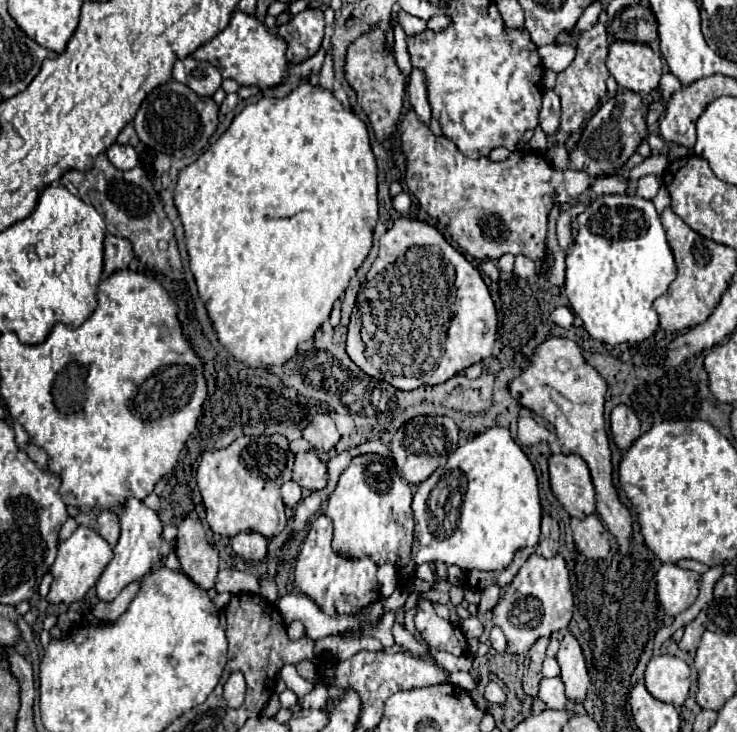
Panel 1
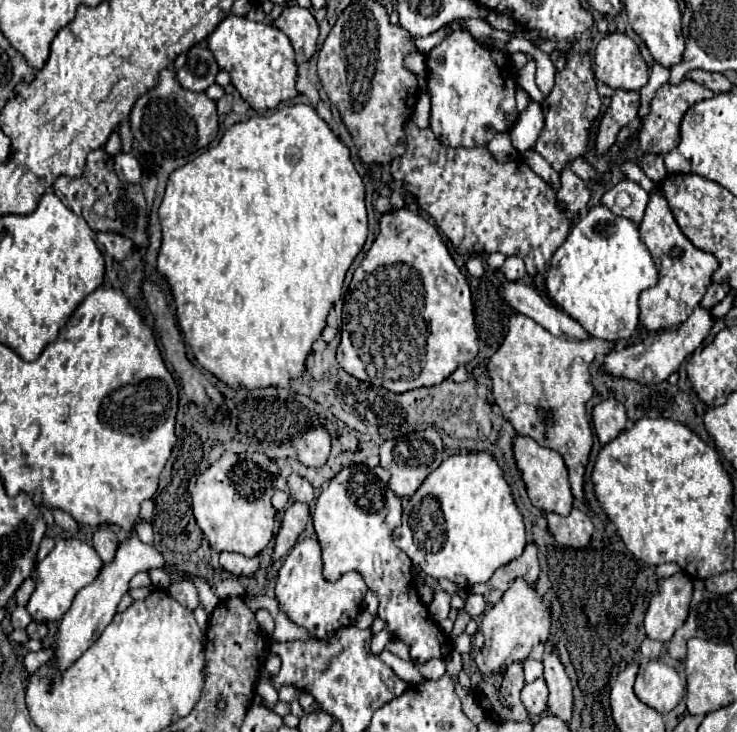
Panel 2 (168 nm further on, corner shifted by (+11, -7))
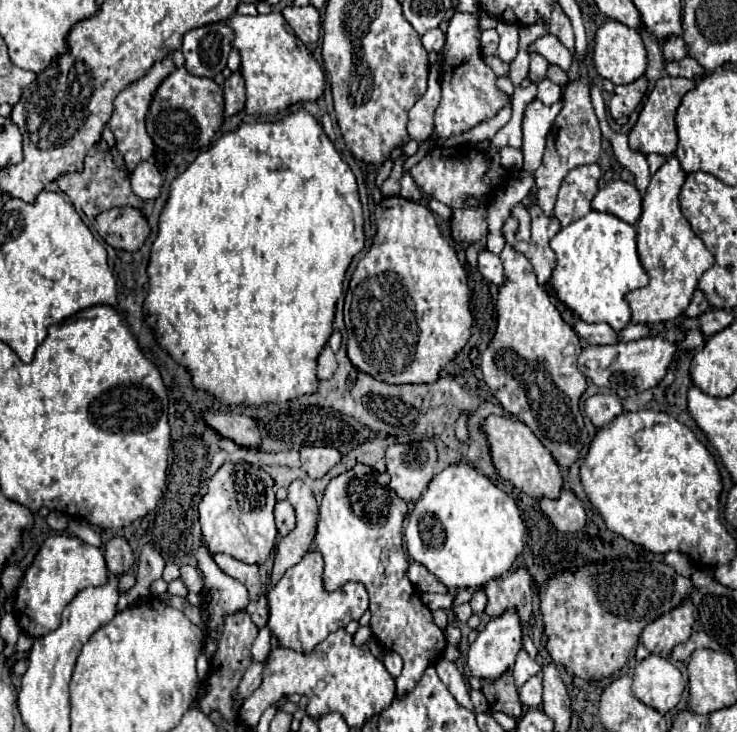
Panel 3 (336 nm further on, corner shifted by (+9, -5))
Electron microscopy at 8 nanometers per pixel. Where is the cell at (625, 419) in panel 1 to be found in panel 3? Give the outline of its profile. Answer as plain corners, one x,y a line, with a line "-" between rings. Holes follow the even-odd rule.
599,393
585,401
585,413
597,429
603,429
607,423
611,423
615,417
623,413
623,407
617,395

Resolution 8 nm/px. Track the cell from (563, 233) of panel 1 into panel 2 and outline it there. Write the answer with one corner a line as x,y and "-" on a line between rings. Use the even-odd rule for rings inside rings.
659,63
653,65
647,85
639,91
639,93
641,93
641,109
639,109
639,117
645,117
645,113
649,113
649,101
651,101
651,97
653,97
653,93
655,93
663,83
669,81
669,73
671,73
669,67
663,67
663,65
659,65

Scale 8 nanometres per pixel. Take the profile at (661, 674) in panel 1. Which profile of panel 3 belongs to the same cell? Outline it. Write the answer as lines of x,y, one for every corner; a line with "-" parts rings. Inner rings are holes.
649,655
633,669
633,691
645,705
659,713
667,713
679,703
685,681
673,663
659,655

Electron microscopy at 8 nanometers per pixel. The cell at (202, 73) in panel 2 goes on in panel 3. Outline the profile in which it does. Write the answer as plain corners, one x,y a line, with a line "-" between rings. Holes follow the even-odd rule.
211,23
199,29
191,29
183,37
185,69
195,77
213,79
227,65
227,55
231,51
233,31
227,23

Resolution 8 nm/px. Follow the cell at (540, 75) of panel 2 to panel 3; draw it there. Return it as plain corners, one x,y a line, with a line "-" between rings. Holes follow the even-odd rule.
541,81
538,84
537,97
545,103
545,105
553,105
561,99
561,87
555,85
553,81

